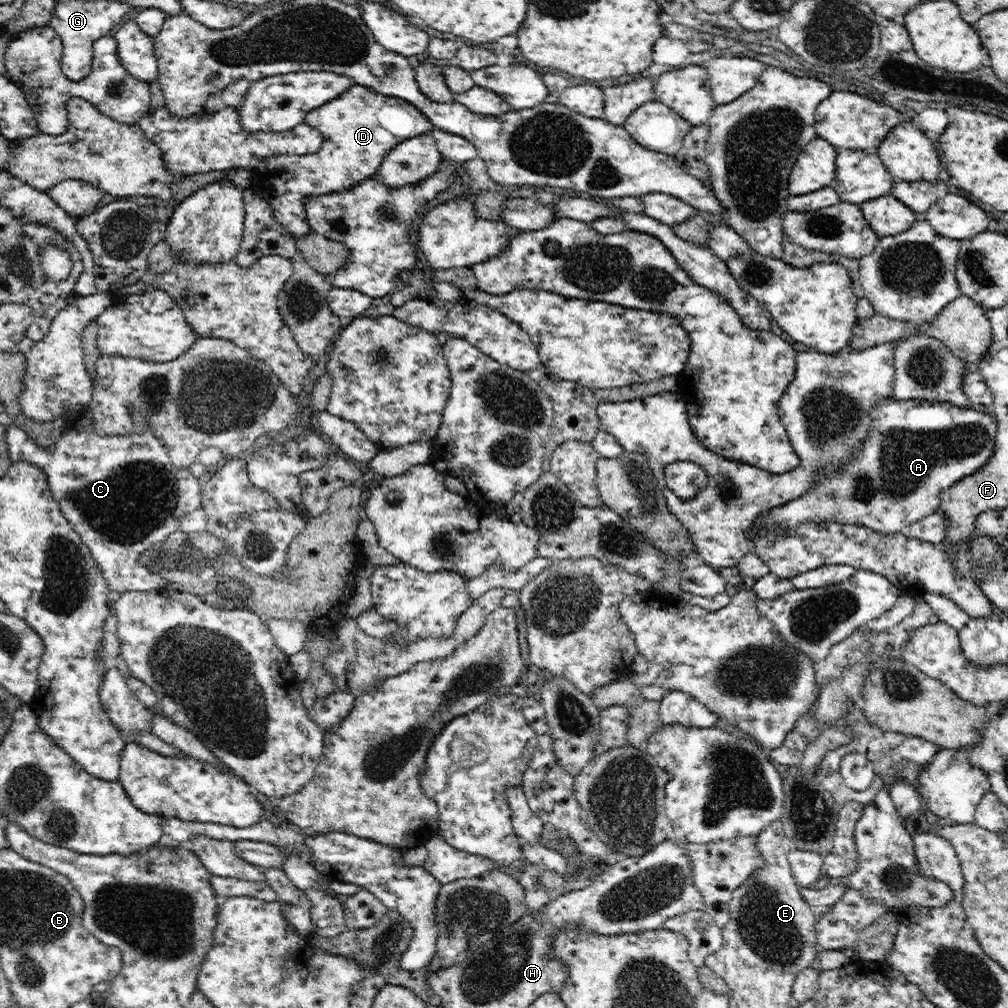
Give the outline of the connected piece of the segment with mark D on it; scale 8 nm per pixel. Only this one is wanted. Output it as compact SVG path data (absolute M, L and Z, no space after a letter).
M353 83L340 96L336 96L334 100L310 110L303 122L317 128L322 133L323 143L318 152L302 156L272 154L272 156L266 156L256 168L248 170L250 173L248 187L261 193L262 199L266 199L266 203L270 203L275 220L278 220L284 230L296 238L306 238L306 235L312 233L303 203L309 196L342 192L354 184L374 176L384 157L394 146L415 136L420 136L420 134L430 133L433 129L428 117L408 101L395 96L383 95L374 89L356 83Z

